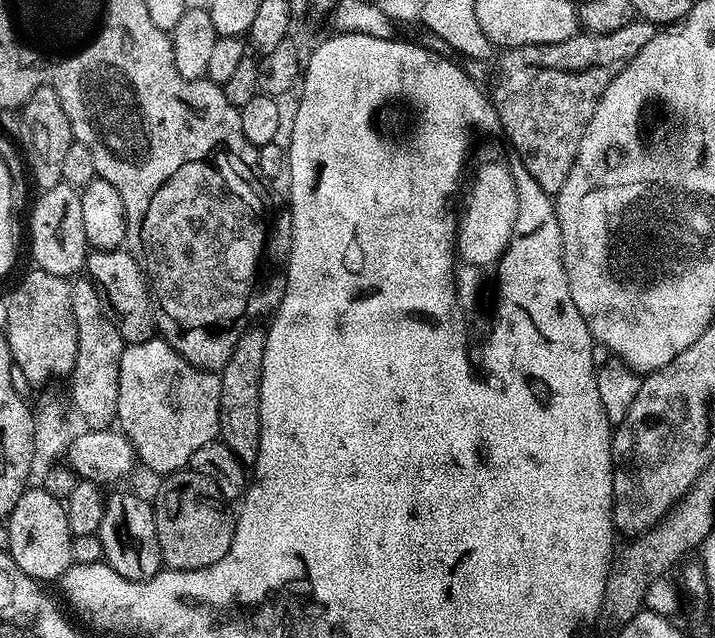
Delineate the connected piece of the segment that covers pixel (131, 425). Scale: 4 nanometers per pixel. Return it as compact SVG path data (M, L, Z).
M153 338L129 344L122 354L118 374L119 431L128 437L141 465L159 474L179 472L191 465L194 450L219 437L221 393L217 373L186 362L167 340Z

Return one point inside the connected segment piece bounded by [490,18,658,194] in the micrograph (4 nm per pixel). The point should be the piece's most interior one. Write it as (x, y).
(546, 94)

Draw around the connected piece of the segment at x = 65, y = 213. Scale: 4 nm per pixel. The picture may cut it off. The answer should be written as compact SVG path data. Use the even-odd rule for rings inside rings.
M61 183L53 188L45 188L39 193L40 197L35 197L34 203L30 208L32 216L32 256L36 259L35 267L41 272L58 274L65 278L72 278L76 272L85 267L90 245L86 238L86 226L82 226L82 202L80 193L77 189L70 187L69 184Z

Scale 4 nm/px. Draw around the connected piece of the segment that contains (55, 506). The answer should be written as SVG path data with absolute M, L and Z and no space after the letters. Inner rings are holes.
M28 486L18 498L14 510L8 515L6 527L10 534L10 546L6 551L31 580L59 581L74 563L70 554L73 535L64 505L65 501L54 498L54 494L50 494L45 488Z

